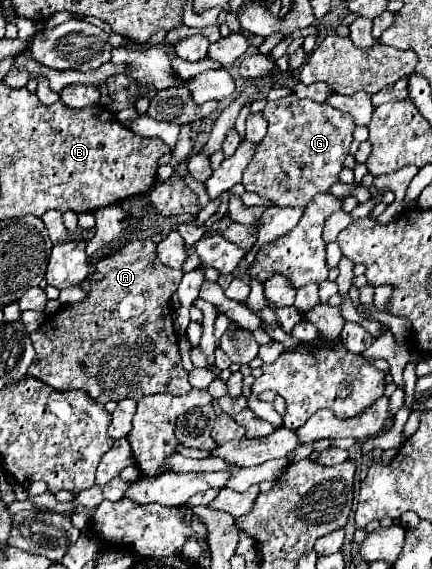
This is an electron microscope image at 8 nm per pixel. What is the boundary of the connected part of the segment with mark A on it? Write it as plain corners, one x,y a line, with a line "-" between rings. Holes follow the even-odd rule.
142,234
114,256
100,260
90,276
88,296
62,306
30,334
36,358
28,368
28,376
56,390
84,390
102,404
108,400
120,402
124,398
140,400
156,392
184,396
192,390
178,352
170,304
184,272
166,268
156,258
154,240
154,234
-
146,338
154,342
154,360
148,358
144,348
142,340

